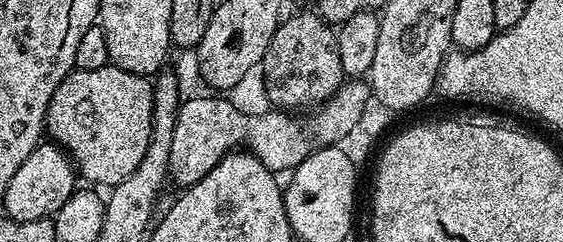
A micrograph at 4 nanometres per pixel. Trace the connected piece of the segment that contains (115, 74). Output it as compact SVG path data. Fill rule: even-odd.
M106 65L94 71L70 71L59 89L55 89L51 105L47 105L45 129L48 138L73 160L76 174L89 182L86 184L102 183L105 189L111 189L119 185L123 177L131 177L139 161L143 161L143 153L147 153L147 145L151 141L152 116L153 83L144 75Z

